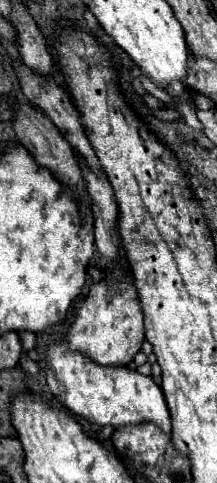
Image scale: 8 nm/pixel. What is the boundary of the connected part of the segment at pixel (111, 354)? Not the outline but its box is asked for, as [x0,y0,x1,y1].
[64,276,144,366]

